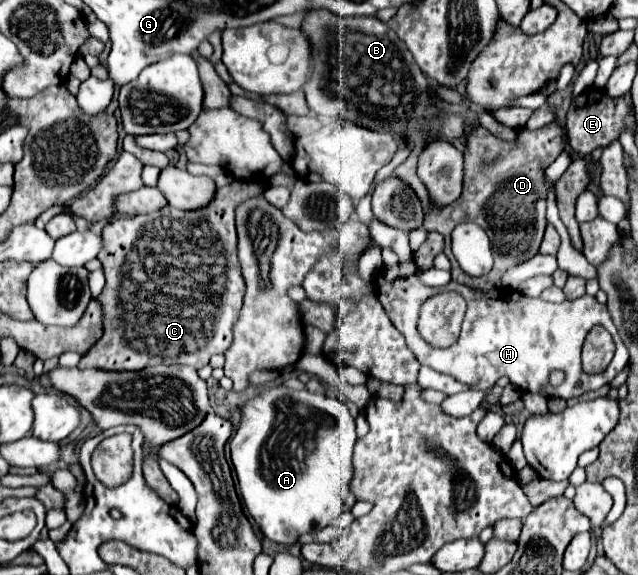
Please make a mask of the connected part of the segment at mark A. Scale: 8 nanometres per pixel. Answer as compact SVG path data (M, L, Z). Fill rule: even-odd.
M284 385L262 389L242 407L242 425L230 439L230 457L236 469L242 501L266 539L282 545L296 543L296 537L328 527L342 511L350 511L356 497L350 491L352 449L356 443L356 425L348 407L328 395L316 395L306 389L292 391Z

